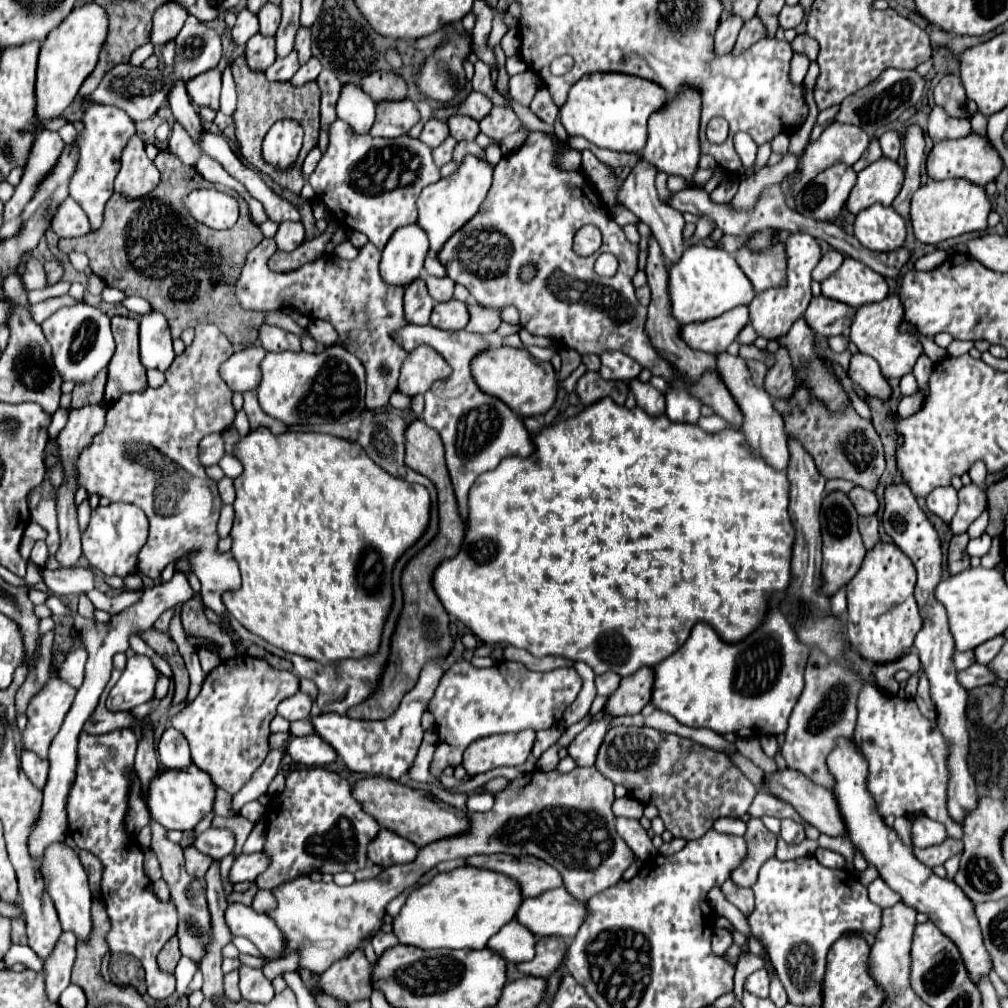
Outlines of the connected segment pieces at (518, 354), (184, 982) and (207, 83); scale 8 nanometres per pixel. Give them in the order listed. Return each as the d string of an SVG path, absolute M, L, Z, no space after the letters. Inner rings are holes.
M500 346L482 350L482 354L472 358L470 370L480 390L506 402L506 406L510 406L518 416L546 414L556 400L556 372L552 364L538 362L528 354L526 348Z
M182 956L179 960L176 969L176 993L180 996L185 994L189 983L192 981L193 976L197 971L196 963L186 956ZM178 979L178 986L177 986Z
M214 68L214 70L208 70L208 72L204 72L204 74L200 74L200 76L196 76L196 78L192 78L190 82L188 82L188 94L190 94L190 98L192 98L192 102L196 104L196 106L208 106L208 108L212 108L214 112L218 112L220 110L220 104L218 104L218 96L220 96L220 84L222 84L222 80L220 80L220 70L218 68Z

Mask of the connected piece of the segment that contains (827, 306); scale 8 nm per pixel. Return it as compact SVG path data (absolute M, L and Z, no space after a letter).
M814 296L804 318L808 322L808 326L820 334L820 336L838 336L848 332L852 318L854 318L854 308L844 304L844 302L836 302L832 298L826 296Z

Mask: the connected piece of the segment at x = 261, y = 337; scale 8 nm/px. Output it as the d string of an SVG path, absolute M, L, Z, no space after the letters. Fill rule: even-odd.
M264 324L258 330L258 342L268 350L268 352L282 352L282 350L292 350L298 352L300 348L300 338L292 332L286 332L278 326Z

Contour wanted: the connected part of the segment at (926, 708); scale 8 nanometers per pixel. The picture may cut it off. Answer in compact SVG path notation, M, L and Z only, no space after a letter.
M923 674L922 678L919 680L917 694L914 698L921 713L930 720L936 719L936 712L932 705L930 695L929 695L929 681Z

